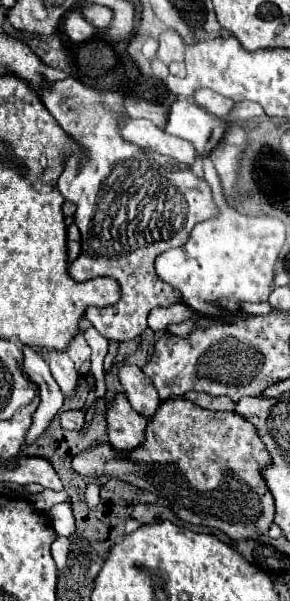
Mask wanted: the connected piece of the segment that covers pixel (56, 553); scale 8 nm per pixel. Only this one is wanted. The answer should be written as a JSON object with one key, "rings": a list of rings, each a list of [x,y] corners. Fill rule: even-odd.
{"rings":[[[56,535],[54,543],[52,543],[52,557],[56,561],[58,571],[62,571],[64,565],[66,565],[66,557],[68,557],[68,539],[66,537]]]}

